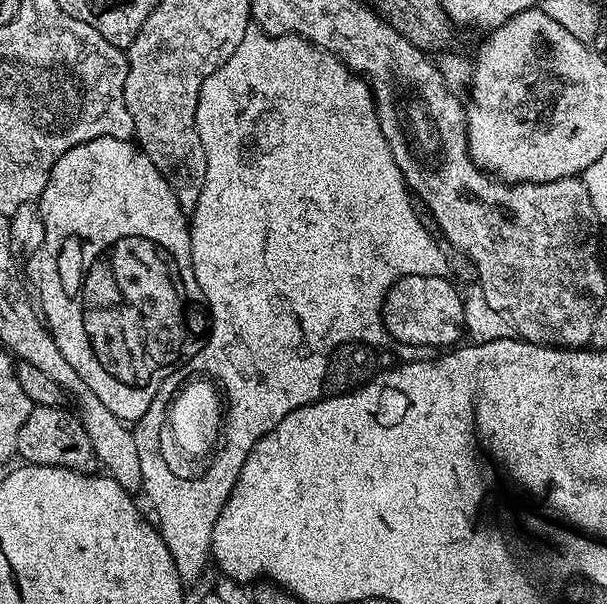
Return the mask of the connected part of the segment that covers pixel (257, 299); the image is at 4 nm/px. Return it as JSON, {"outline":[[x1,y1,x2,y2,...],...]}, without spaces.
{"outline":[[249,31,245,39,241,39,241,47,237,47,237,51,233,51,233,55,229,55,229,59,225,59,225,63,221,63,221,67,217,67,217,71,213,71,213,75,209,75,205,83,201,83,195,126,197,135,201,135,201,147,205,147,205,187,201,187,201,199,197,199,195,211,189,217,191,258,197,287,201,287,207,301,209,332,202,351,193,355,191,362,195,367,206,366,222,371,225,378,229,379,233,415,239,417,239,423,243,427,239,429,241,445,237,449,229,447,226,451,231,451,231,457,219,457,218,468,206,472,200,482,176,482,171,475,160,469,153,469,151,477,143,480,141,489,142,492,147,492,147,497,155,508,154,520,159,534,165,539,165,547,169,547,173,555,177,575,185,583,197,580,206,571,207,561,209,565,211,536,217,523,217,515,221,515,221,507,225,507,237,483,237,475,241,475,241,467,245,467,249,451,253,451,255,444,266,433,273,431,273,427,277,427,277,423,281,423,281,419,285,419,289,411,297,411,297,407,305,407,324,396,327,360,334,349,350,341,379,347,382,341,388,340,387,328,383,322,383,304,385,295,393,287,393,283,397,283,397,279,405,275,447,277,449,273,447,257,443,254,444,246,438,240,435,242,430,231,423,226,413,194,408,189,401,167,397,165,397,159,393,157,393,151,389,149,389,143,379,126,379,112,375,109,375,94,371,92,370,84,362,76,352,72,335,54,319,48,314,41,307,41,294,33,272,35,262,31]]}

